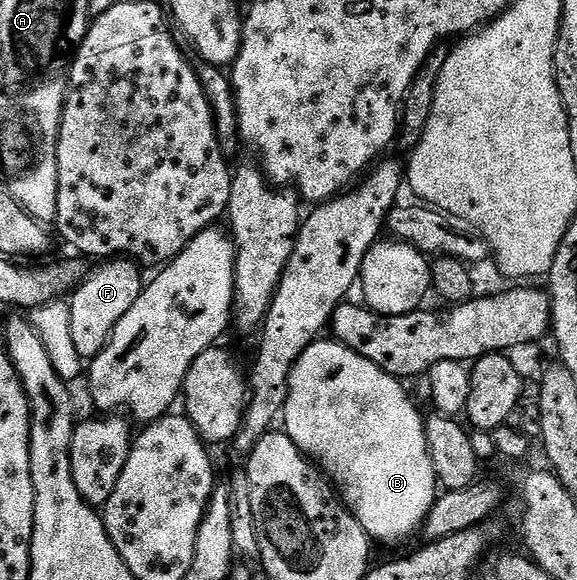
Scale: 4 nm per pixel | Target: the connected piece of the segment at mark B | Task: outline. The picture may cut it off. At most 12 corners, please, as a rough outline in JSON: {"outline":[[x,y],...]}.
{"outline":[[336,340],[289,374],[283,433],[370,539],[439,497],[402,383]]}

